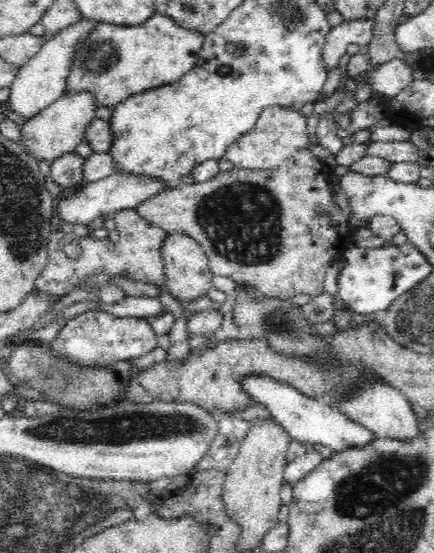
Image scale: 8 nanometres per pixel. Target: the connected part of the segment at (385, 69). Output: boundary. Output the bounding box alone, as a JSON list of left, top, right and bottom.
[352,58,414,97]

